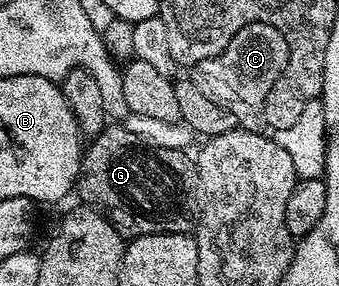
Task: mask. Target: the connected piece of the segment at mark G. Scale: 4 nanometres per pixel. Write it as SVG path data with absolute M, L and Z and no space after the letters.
M120 122L104 127L98 135L91 137L89 144L92 145L83 149L80 158L80 175L76 178L75 191L80 192L84 199L81 201L87 207L103 214L121 236L131 238L163 232L193 231L200 214L200 195L196 161L187 151L143 147Z

